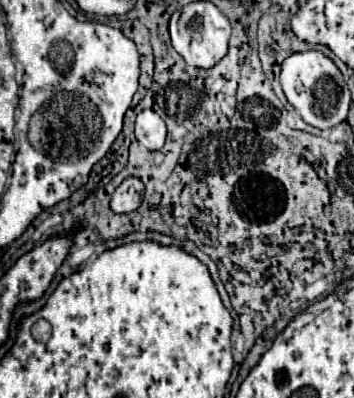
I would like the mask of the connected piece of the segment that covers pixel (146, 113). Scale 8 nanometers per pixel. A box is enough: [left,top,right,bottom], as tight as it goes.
[135,110,167,150]

